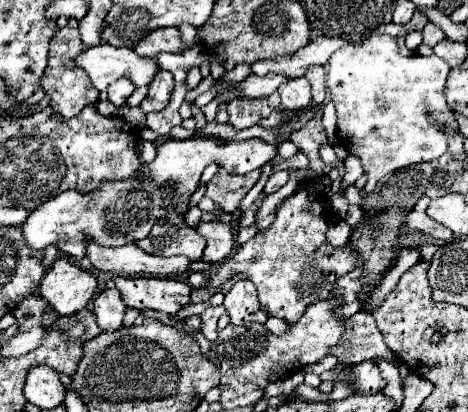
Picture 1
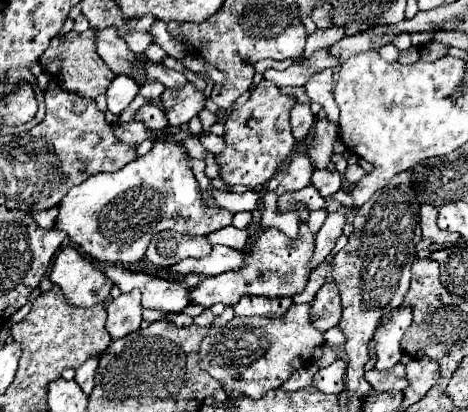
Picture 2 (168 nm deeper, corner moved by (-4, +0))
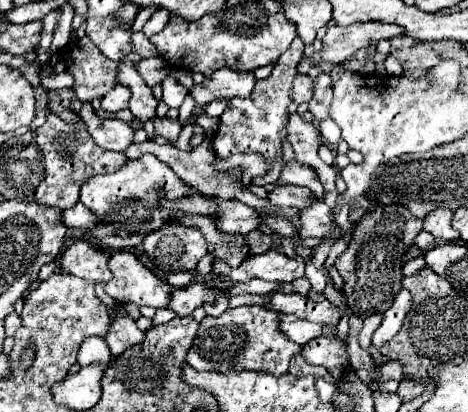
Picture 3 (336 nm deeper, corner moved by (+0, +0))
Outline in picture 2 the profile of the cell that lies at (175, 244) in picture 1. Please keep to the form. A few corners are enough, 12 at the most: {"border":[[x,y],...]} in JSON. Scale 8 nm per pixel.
{"border":[[158,232],[146,250],[154,266],[172,266],[212,250],[206,236]]}

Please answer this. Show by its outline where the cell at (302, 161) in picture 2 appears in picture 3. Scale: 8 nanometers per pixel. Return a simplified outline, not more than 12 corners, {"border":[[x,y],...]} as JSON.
{"border":[[278,186],[272,204],[306,210],[316,196],[308,188]]}

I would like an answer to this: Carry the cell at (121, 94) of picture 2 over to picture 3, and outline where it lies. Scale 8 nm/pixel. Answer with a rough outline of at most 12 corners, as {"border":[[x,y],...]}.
{"border":[[118,84],[102,98],[102,108],[128,108],[130,88]]}

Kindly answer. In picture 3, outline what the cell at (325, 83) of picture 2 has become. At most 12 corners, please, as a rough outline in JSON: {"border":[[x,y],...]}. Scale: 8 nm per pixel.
{"border":[[296,74],[292,102],[310,102],[312,78]]}

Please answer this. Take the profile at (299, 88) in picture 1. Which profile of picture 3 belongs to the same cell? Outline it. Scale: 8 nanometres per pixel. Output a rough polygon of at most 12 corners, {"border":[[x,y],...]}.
{"border":[[296,112],[288,140],[296,160],[312,166],[324,186],[324,202],[336,206],[336,170],[318,158],[322,144],[314,124]]}

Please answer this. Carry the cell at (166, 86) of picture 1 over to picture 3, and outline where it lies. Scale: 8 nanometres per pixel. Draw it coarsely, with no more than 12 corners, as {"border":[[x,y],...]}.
{"border":[[222,68],[196,84],[196,108],[212,100],[246,98],[254,72]]}

